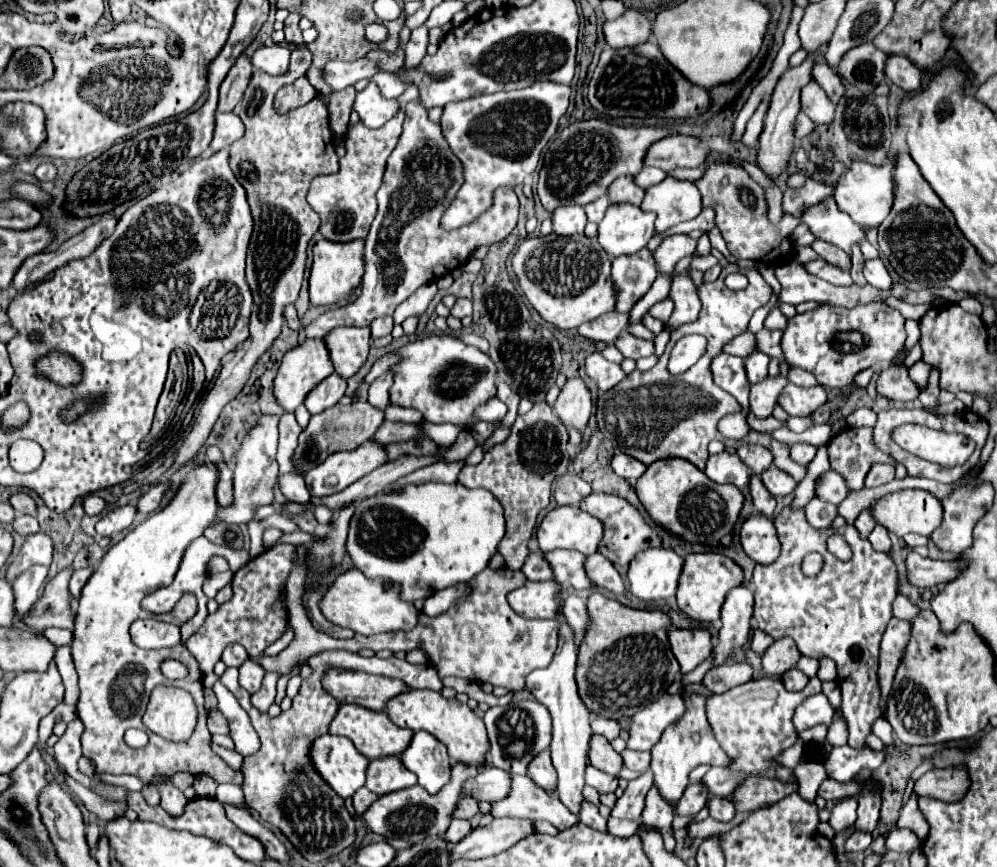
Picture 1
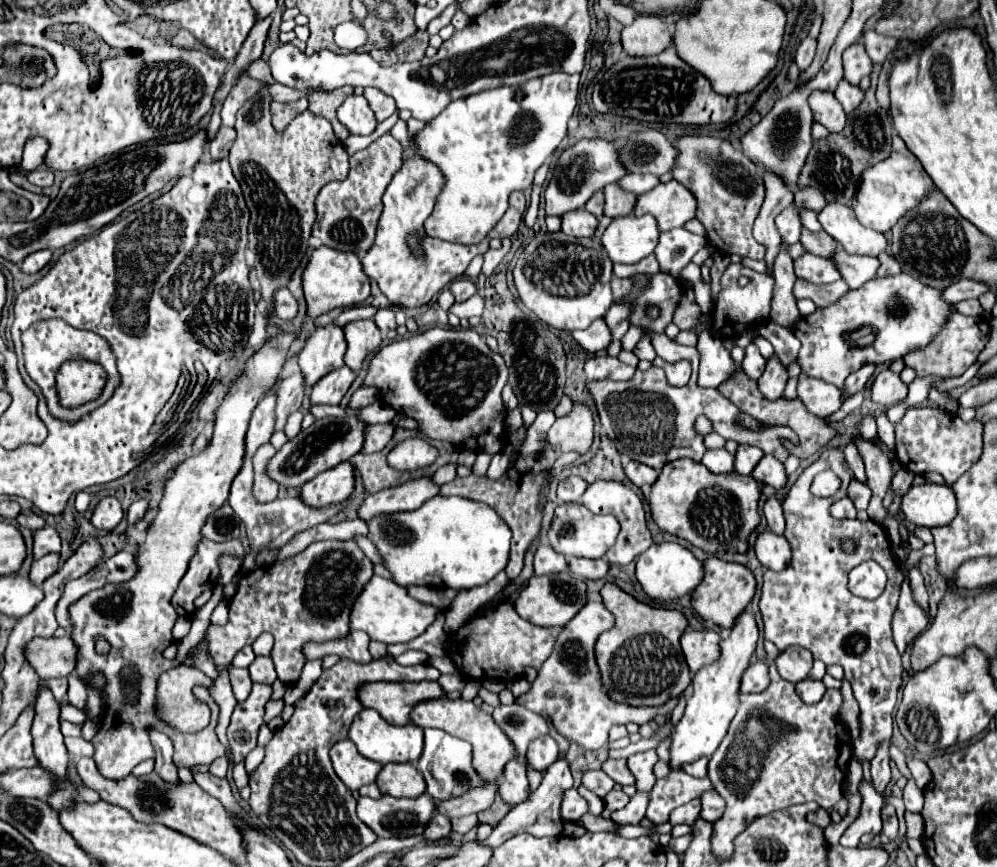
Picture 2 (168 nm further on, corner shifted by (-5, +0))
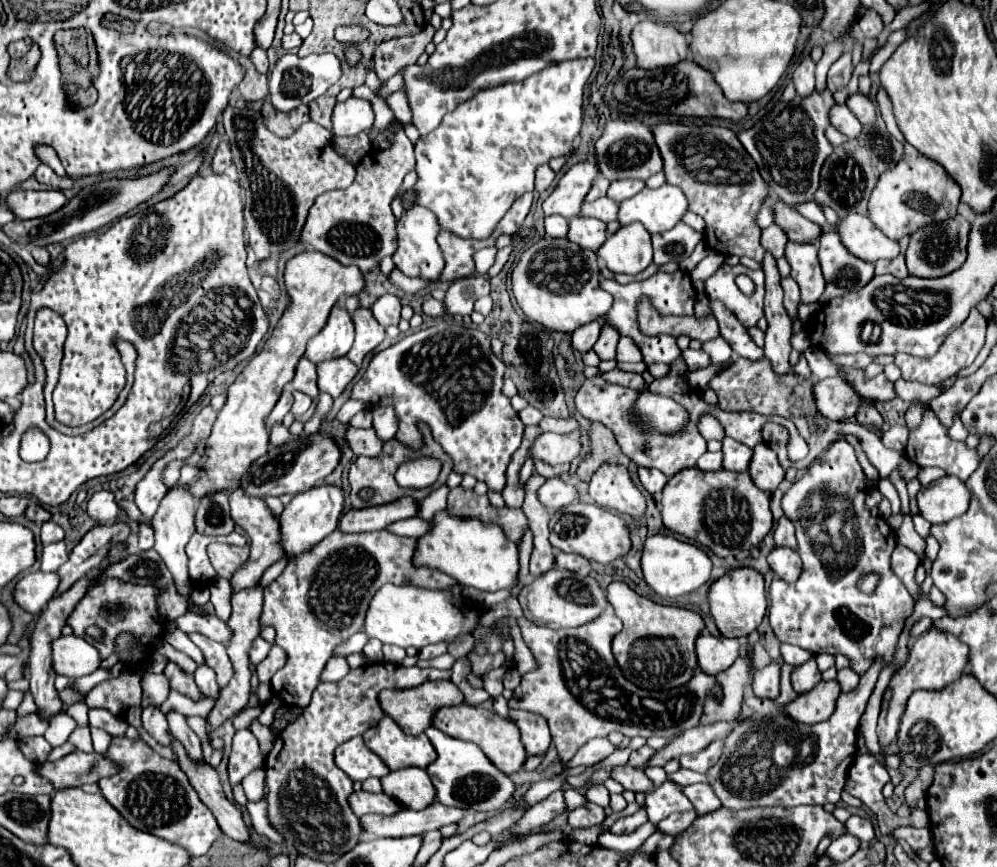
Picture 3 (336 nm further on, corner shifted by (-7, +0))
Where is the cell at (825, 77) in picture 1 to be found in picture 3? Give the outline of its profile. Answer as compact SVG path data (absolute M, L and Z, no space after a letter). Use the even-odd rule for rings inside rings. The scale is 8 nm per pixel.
M858 92L858 94L850 96L846 104L858 116L858 120L862 124L866 124L866 126L876 124L876 120L878 120L878 108L876 108L876 104L868 96L864 96L864 94Z

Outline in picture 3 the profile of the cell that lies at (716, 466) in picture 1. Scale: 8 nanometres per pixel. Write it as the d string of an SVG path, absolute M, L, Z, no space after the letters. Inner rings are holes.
M706 452L706 454L702 454L696 466L700 470L704 470L704 472L720 470L722 468L722 452Z

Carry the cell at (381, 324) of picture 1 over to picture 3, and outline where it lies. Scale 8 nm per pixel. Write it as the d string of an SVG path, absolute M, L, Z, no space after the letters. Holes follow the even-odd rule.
M384 294L372 304L372 312L374 312L374 318L382 326L390 326L390 324L400 322L400 306L402 306L402 302L400 302L398 296Z

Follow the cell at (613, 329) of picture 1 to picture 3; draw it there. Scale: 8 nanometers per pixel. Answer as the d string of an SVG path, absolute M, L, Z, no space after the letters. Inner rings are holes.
M592 322L592 324L584 324L580 328L576 328L576 332L572 332L572 346L574 350L578 350L580 354L592 350L592 346L596 344L598 336L600 336L602 324L600 322Z

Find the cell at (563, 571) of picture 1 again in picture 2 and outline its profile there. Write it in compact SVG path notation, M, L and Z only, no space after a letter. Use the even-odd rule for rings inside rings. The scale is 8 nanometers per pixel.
M542 544L534 552L534 574L556 574L568 570L568 562L562 554L554 552L548 544Z

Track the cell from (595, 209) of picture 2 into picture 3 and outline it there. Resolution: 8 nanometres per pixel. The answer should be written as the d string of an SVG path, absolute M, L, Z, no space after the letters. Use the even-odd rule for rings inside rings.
M600 174L600 176L596 176L596 180L592 182L592 188L590 188L590 192L588 192L588 196L586 196L586 200L588 202L592 202L592 200L596 200L596 198L600 198L600 196L606 196L606 190L608 190L608 180Z

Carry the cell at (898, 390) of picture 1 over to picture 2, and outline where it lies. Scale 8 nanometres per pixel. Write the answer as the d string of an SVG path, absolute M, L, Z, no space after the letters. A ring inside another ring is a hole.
M890 368L882 370L874 384L872 384L872 400L876 404L884 404L884 406L894 406L898 402L902 402L908 394L908 386L900 380L900 376L896 372L892 372Z

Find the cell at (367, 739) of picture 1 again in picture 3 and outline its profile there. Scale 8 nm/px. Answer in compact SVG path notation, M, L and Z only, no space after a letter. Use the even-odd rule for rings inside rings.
M384 716L376 728L368 730L364 740L366 746L376 752L390 770L410 766L428 768L428 764L436 760L436 750L432 748L426 734L410 736L402 732L402 728L390 716Z

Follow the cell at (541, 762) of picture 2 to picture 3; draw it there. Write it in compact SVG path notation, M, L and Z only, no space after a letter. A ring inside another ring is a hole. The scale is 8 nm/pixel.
M510 710L508 718L518 726L526 752L544 756L552 742L546 720L540 714L532 714L532 712L524 712L524 710Z

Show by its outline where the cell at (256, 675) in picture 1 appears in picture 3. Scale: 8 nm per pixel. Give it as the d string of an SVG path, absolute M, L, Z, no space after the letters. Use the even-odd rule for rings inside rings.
M274 646L272 650L270 650L270 654L258 664L258 678L260 678L260 682L270 682L272 680L272 676L282 668L286 664L286 652L280 648L280 646Z

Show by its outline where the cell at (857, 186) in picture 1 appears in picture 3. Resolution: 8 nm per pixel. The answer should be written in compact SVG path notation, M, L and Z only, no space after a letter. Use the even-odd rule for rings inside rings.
M904 144L904 158L892 170L886 170L880 176L876 188L870 196L868 208L870 208L870 220L876 224L876 228L880 228L888 238L900 240L902 236L910 236L910 232L916 232L916 228L928 226L932 222L944 222L946 218L956 216L958 204L960 204L960 186L948 176L948 172L944 172L944 166L936 164L928 156L922 156L910 144Z

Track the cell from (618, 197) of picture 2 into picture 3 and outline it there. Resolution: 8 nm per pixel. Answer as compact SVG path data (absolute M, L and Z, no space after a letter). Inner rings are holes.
M606 196L600 198L600 200L594 200L594 202L584 202L582 210L580 210L580 216L598 218L598 220L602 220L606 224L616 220L616 214L618 214L618 204L608 200Z

